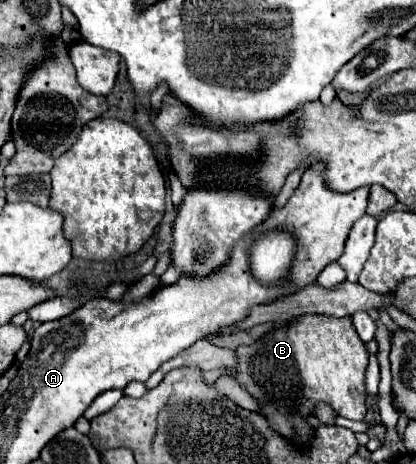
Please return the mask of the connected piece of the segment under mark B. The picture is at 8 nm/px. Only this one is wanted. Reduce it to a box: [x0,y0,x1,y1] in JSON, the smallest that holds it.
[234,314,368,444]

